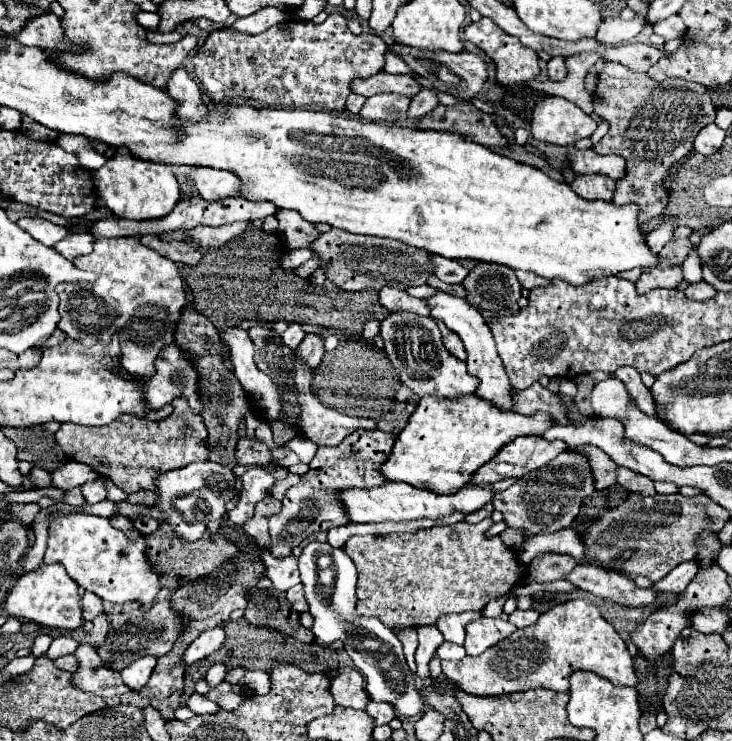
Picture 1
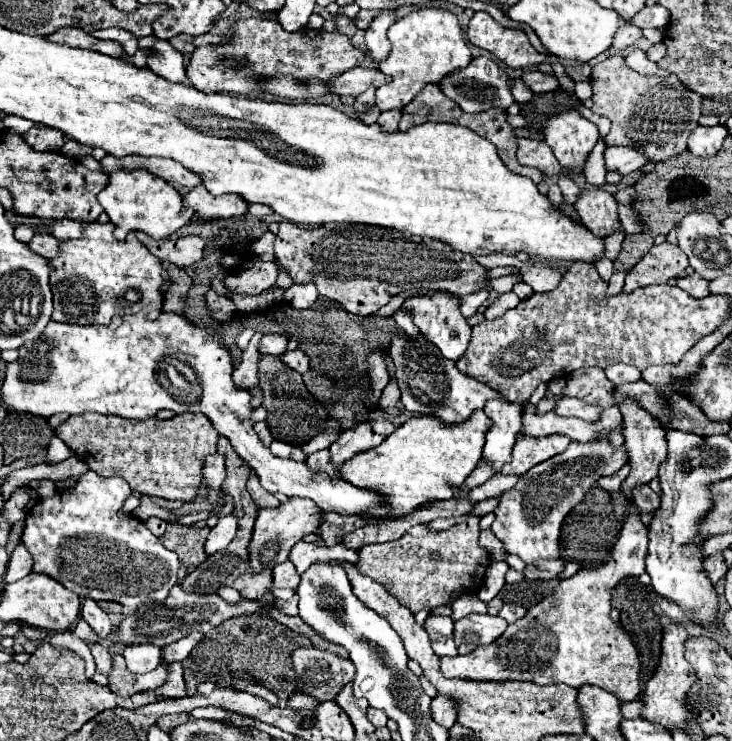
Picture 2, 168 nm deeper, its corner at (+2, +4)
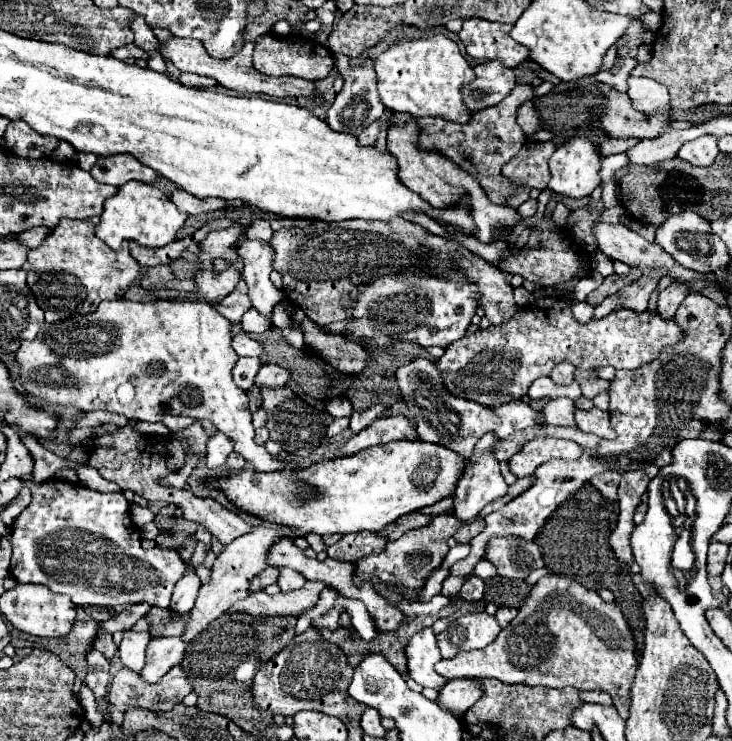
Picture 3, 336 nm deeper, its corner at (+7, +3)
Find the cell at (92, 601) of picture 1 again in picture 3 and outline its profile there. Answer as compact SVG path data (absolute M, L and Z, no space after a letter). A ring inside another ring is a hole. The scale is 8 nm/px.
M101 634L101 638L97 638L97 646L95 646L95 650L99 650L99 652L111 662L113 656L115 656L115 652L117 652L117 646L115 646L111 634Z

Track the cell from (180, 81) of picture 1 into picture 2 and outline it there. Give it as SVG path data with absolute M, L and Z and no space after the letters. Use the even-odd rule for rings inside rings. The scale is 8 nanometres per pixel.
M160 41L154 45L156 55L150 57L148 69L152 69L156 75L164 77L170 83L184 83L186 81L186 69L184 69L184 57L180 51L176 51L168 41Z

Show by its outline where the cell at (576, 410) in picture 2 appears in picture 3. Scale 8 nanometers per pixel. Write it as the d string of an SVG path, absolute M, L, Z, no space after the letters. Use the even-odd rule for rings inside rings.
M593 408L587 412L577 410L575 420L577 420L577 428L581 432L591 432L591 434L597 434L597 436L609 438L609 440L617 436L615 430L609 426L609 412L603 412L599 408Z

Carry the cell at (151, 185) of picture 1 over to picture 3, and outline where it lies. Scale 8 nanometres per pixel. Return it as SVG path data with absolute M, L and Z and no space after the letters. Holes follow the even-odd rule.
M127 182L113 198L105 200L101 222L95 226L95 236L113 250L117 250L123 240L133 240L145 248L161 248L177 240L177 232L185 218L187 216L177 210L177 206L173 206L173 202L169 202L169 198L159 188L145 182Z

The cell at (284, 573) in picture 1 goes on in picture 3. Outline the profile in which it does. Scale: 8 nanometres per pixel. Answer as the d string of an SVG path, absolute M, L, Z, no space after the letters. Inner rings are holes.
M281 568L277 586L281 588L281 592L291 592L291 590L299 590L299 588L303 588L305 582L307 582L305 576L301 576L299 572L289 570L289 568Z

